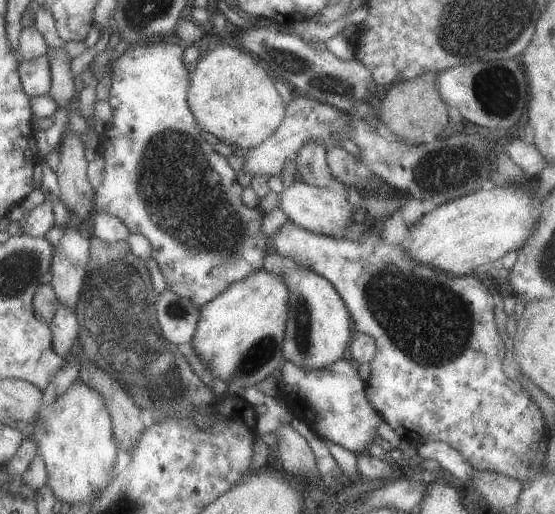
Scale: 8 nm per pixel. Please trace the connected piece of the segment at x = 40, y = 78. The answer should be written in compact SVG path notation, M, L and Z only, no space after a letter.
M46 54L32 59L21 60L16 67L16 77L23 93L29 98L45 94L50 83L50 67Z

